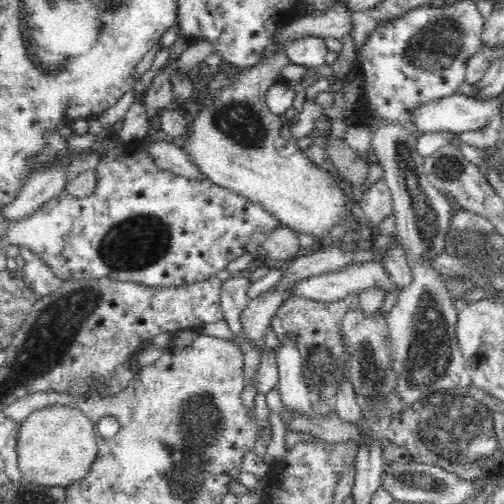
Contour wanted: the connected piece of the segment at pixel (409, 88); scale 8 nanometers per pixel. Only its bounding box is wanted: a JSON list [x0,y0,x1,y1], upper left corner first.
[352,1,485,139]

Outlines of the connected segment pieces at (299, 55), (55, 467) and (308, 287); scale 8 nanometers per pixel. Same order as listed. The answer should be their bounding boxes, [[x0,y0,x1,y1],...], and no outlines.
[[286,36,328,68],[18,404,98,487],[289,260,397,302]]

